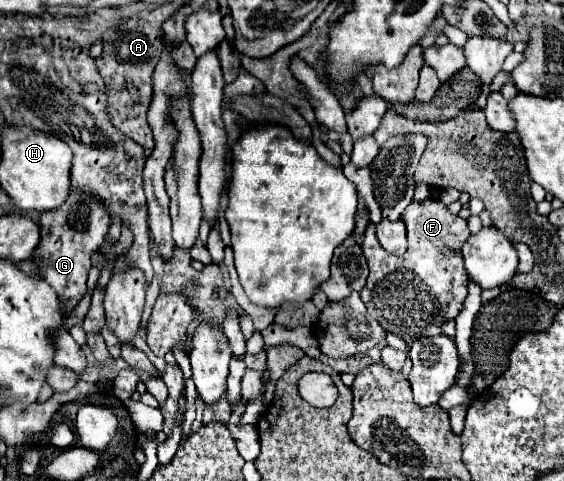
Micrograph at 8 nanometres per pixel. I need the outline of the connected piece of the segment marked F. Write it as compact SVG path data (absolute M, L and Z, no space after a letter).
M433 199L411 203L401 219L407 225L409 239L409 247L403 257L389 255L385 249L381 249L375 235L375 223L369 223L363 237L363 253L371 273L365 289L361 291L361 299L371 317L377 319L385 331L411 345L421 337L441 335L441 325L461 313L469 285L461 245L471 233L467 221L463 221L459 215L451 215L441 201Z

